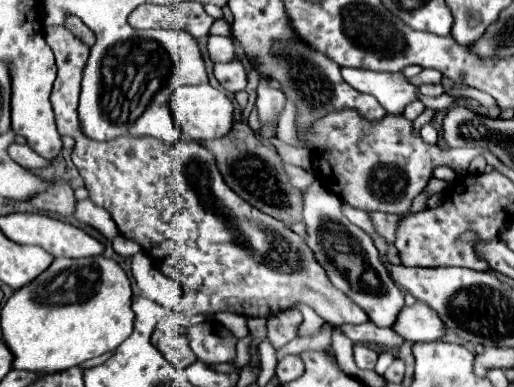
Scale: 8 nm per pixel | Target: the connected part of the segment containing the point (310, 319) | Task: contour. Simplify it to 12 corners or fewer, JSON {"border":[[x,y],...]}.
{"border":[[296,306],[304,320],[298,336],[314,336],[324,326],[324,320],[308,306]]}

